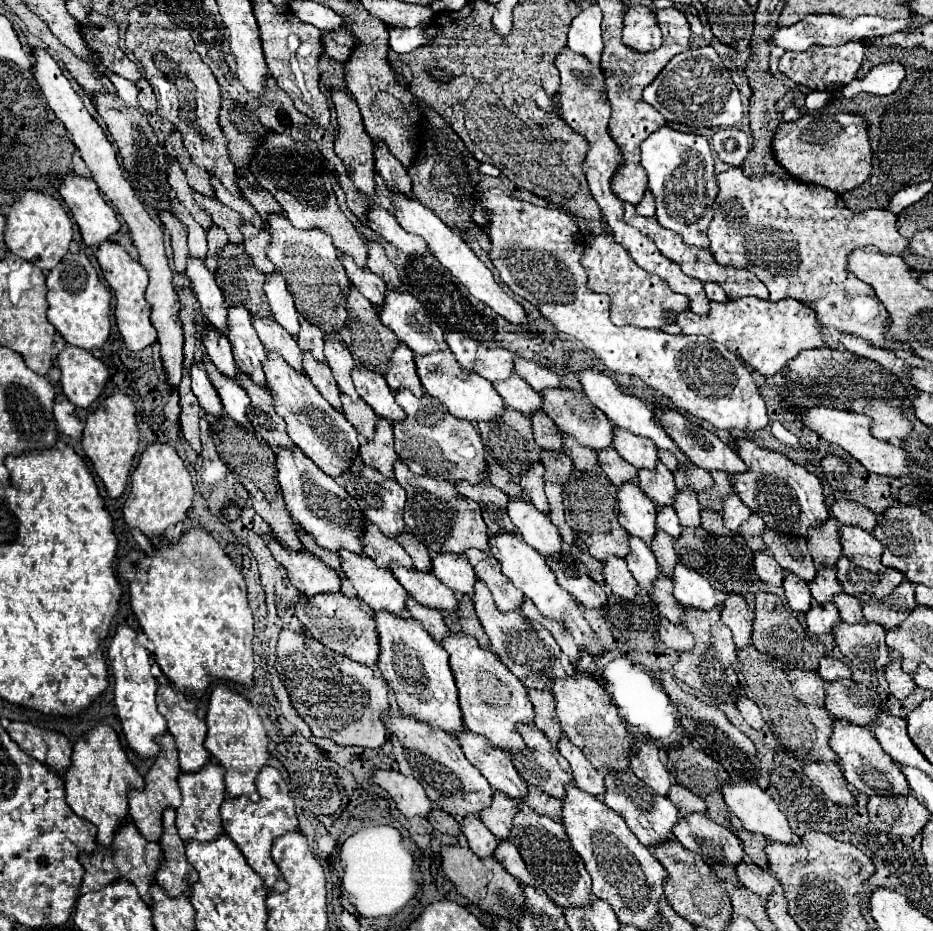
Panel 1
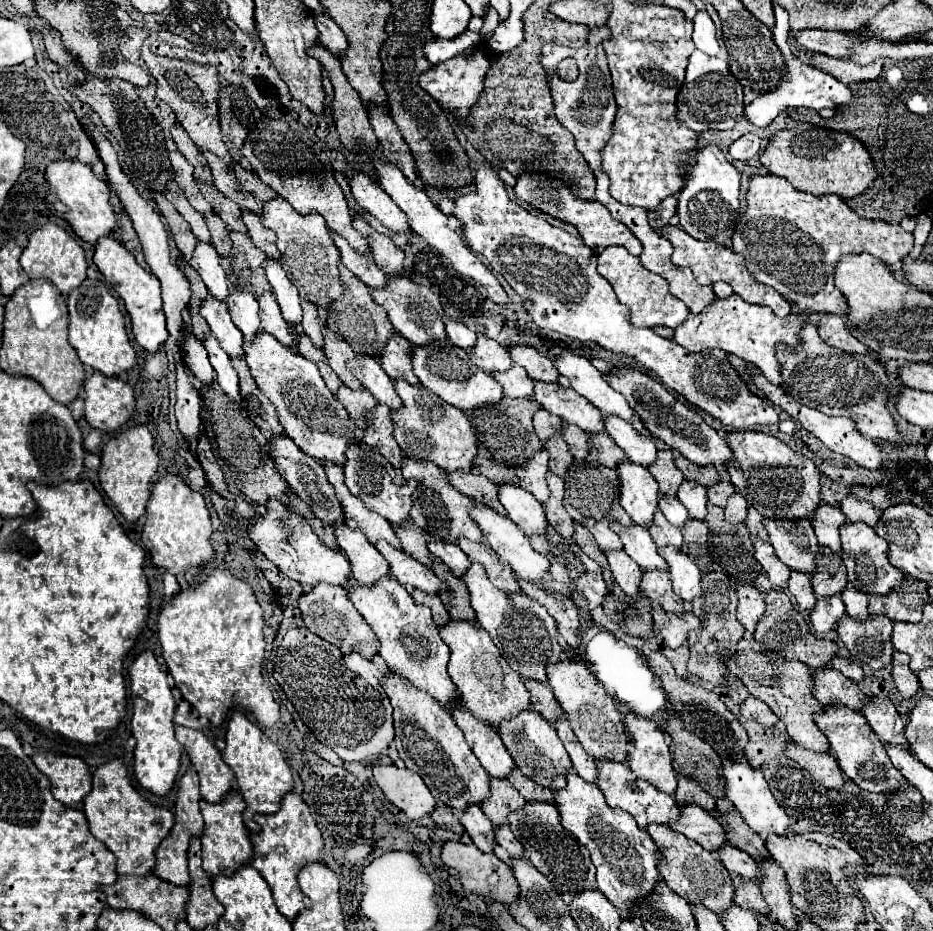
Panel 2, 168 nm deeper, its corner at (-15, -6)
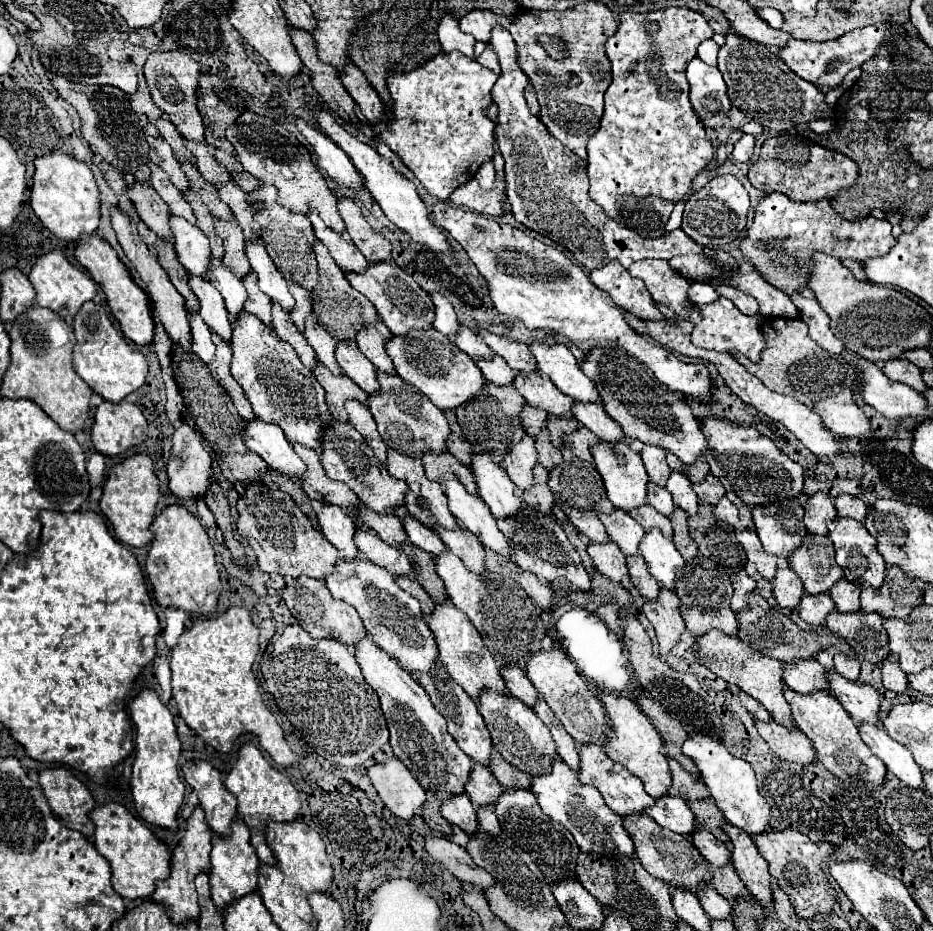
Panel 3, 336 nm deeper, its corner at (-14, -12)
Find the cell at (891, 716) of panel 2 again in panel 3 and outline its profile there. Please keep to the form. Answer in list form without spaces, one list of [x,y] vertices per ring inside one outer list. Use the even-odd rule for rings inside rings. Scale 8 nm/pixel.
[[[830,670],[830,694],[838,698],[844,710],[854,718],[858,724],[880,724],[880,700],[882,694],[866,684],[844,680],[838,672]]]

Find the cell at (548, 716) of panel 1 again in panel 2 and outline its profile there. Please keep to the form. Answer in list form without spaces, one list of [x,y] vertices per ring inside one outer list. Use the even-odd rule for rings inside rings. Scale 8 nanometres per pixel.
[[[523,680],[525,688],[531,694],[531,710],[539,712],[547,722],[555,722],[555,718],[559,718],[559,714],[563,714],[561,706],[555,702],[555,696],[549,692],[549,688],[543,682],[535,682],[535,680]]]

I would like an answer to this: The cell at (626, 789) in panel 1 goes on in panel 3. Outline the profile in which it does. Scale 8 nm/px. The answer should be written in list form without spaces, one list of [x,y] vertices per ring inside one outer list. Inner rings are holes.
[[[596,744],[582,746],[578,750],[578,754],[580,754],[580,772],[578,772],[580,782],[598,788],[600,794],[604,796],[604,802],[616,814],[620,814],[620,816],[642,814],[646,810],[646,806],[654,806],[656,804],[656,800],[644,790],[644,784],[634,774],[630,774],[624,768],[620,768],[600,746],[596,746]]]

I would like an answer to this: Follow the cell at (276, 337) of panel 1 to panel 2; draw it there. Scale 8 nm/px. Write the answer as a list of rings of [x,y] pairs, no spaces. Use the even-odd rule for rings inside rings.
[[[263,292],[261,296],[257,296],[257,302],[259,302],[261,328],[273,334],[275,338],[279,338],[279,342],[283,342],[285,346],[295,348],[295,336],[291,332],[293,328],[283,320],[279,304],[275,302],[275,296],[271,292]]]

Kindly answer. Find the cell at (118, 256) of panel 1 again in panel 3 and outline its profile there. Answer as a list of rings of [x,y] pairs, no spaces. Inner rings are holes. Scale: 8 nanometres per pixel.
[[[96,234],[94,236],[82,236],[82,242],[76,248],[76,260],[84,268],[88,268],[88,272],[92,274],[92,280],[102,286],[102,290],[106,294],[106,300],[108,300],[108,306],[112,308],[112,314],[120,322],[120,328],[122,328],[124,336],[128,340],[132,340],[136,346],[152,344],[156,324],[154,324],[154,316],[152,316],[148,294],[134,284],[130,272],[120,262],[120,258],[114,252],[114,248],[104,238],[100,238]]]

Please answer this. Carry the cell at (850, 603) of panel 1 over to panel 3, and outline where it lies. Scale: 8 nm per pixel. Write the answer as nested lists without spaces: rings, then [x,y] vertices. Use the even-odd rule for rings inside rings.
[[[840,580],[830,590],[832,600],[836,602],[838,612],[858,612],[860,610],[860,588],[856,584],[850,584],[846,580]]]

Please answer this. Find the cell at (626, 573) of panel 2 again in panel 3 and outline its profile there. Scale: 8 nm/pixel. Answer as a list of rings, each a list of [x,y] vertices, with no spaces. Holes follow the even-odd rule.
[[[592,542],[588,546],[588,554],[594,560],[596,570],[602,572],[604,576],[608,576],[612,582],[618,584],[628,576],[626,556],[622,554],[622,550],[614,542],[606,542],[606,544]]]

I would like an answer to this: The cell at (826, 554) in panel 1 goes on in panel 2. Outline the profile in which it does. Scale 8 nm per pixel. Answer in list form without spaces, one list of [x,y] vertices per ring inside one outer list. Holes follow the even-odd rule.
[[[821,502],[815,510],[815,516],[811,518],[811,526],[815,530],[815,536],[819,544],[829,546],[835,552],[841,552],[841,540],[839,540],[839,526],[845,524],[845,514],[831,504]]]

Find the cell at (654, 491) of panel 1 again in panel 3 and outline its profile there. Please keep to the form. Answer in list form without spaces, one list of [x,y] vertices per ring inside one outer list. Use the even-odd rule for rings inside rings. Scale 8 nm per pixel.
[[[644,446],[640,450],[640,456],[642,456],[642,462],[644,462],[646,472],[650,476],[650,482],[664,486],[670,472],[672,472],[666,464],[666,450],[660,446]]]

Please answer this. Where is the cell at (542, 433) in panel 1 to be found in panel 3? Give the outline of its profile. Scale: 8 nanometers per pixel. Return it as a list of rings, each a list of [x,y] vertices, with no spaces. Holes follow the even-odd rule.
[[[524,406],[522,410],[522,426],[526,432],[530,432],[530,436],[538,436],[538,432],[542,432],[542,428],[546,428],[548,422],[548,414],[544,410],[536,410],[530,406]]]

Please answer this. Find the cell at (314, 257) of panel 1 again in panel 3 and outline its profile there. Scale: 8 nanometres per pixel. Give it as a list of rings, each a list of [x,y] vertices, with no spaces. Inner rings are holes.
[[[262,184],[258,190],[248,194],[248,204],[254,208],[254,220],[260,224],[262,228],[262,242],[272,258],[272,262],[276,264],[276,268],[282,272],[282,276],[288,282],[296,282],[300,286],[304,286],[306,290],[312,290],[318,286],[318,264],[316,264],[316,256],[314,256],[314,230],[310,220],[304,214],[296,214],[290,212],[286,208],[282,208],[276,202],[276,188]]]

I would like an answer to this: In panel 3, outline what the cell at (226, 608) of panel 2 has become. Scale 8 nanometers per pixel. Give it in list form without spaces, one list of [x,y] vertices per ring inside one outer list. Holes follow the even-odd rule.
[[[230,606],[224,614],[194,618],[172,650],[172,698],[184,722],[218,752],[230,752],[234,740],[250,732],[260,738],[260,746],[276,764],[292,766],[298,762],[298,756],[288,748],[282,728],[262,702],[252,674],[254,658],[260,652],[258,636],[260,630],[242,606]]]

